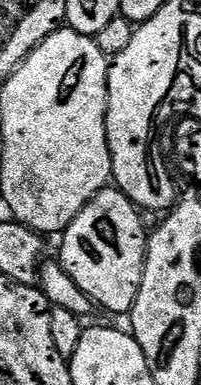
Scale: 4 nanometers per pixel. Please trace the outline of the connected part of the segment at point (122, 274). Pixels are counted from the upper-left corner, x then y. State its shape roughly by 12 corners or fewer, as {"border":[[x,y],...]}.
{"border":[[103,189],[68,224],[61,267],[131,314],[148,257],[141,210]]}

